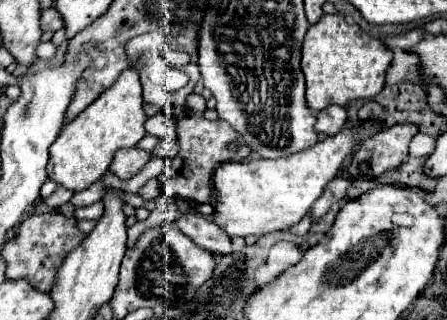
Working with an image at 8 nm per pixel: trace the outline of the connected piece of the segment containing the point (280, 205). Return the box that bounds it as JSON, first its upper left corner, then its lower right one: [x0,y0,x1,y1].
[213,121,383,237]

